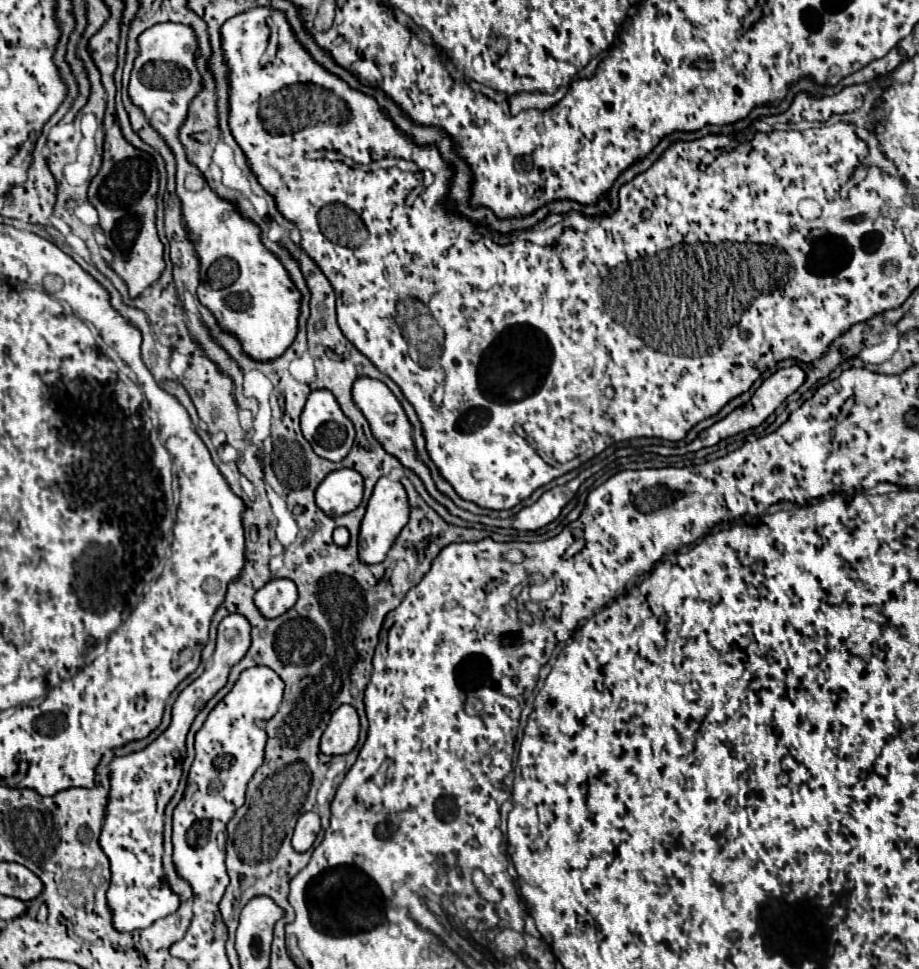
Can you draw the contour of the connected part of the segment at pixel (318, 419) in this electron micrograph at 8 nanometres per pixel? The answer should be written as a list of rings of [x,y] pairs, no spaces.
[[[313,390],[307,398],[307,404],[301,412],[301,430],[305,440],[311,444],[313,452],[325,460],[331,462],[341,462],[355,440],[355,430],[351,420],[339,410],[339,404],[335,402],[335,396],[329,390]]]

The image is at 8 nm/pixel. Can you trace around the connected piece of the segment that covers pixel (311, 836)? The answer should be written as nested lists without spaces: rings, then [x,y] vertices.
[[[317,812],[301,814],[295,826],[295,834],[293,834],[293,848],[297,852],[307,852],[313,846],[319,830],[321,830],[321,824],[319,824]]]

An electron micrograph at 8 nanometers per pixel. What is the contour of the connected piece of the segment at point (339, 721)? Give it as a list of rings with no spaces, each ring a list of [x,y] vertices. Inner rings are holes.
[[[345,704],[345,706],[339,706],[323,736],[321,736],[321,752],[327,754],[327,756],[339,756],[339,754],[347,754],[353,750],[353,746],[357,744],[357,738],[359,738],[359,718],[357,718],[357,712],[353,706]]]

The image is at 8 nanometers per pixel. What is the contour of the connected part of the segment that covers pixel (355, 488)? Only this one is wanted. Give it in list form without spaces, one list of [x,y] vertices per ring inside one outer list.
[[[351,468],[331,472],[315,490],[317,506],[331,518],[355,510],[363,500],[363,478]]]

